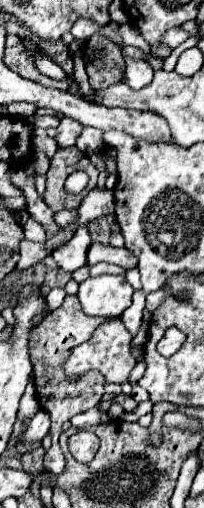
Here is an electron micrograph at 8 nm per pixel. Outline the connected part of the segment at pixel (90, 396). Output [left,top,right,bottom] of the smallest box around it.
[30,295,110,473]

